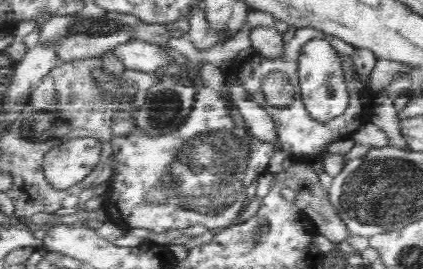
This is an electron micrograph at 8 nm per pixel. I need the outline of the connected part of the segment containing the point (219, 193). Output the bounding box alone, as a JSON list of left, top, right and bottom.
[103,27,365,233]

